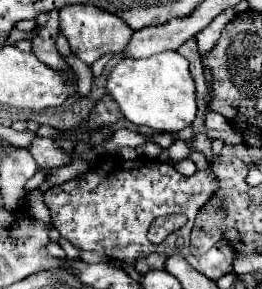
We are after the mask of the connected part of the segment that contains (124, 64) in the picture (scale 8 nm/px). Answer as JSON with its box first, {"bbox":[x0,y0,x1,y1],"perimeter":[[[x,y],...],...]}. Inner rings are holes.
{"bbox":[106,52,196,132],"perimeter":[[[160,52],[150,58],[122,58],[118,60],[108,78],[106,78],[106,94],[118,104],[124,118],[132,124],[144,124],[160,132],[180,132],[182,128],[190,126],[190,122],[196,118],[196,92],[192,86],[192,76],[188,70],[188,60],[180,56],[178,52]]]}

